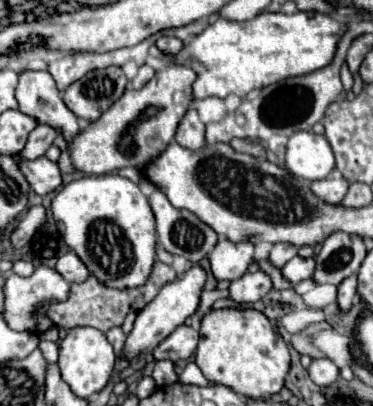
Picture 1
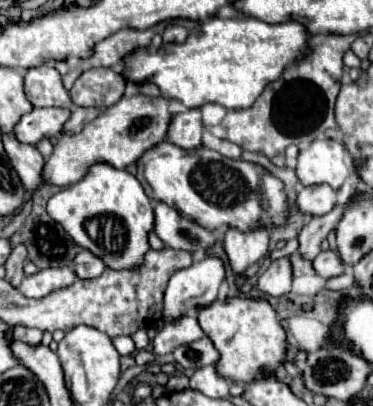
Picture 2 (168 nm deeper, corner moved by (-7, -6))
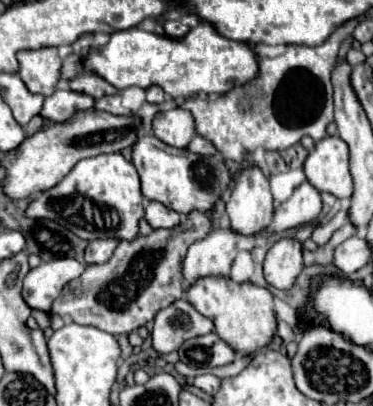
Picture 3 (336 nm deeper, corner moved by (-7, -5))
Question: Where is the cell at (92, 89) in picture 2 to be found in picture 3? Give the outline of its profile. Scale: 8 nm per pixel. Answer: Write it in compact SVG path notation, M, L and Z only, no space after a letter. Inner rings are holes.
M81 73L81 75L77 75L75 79L71 79L69 85L71 85L73 91L91 95L91 97L95 97L95 99L117 93L117 89L115 89L113 85L109 85L105 79L101 79L101 77L95 75L95 73Z

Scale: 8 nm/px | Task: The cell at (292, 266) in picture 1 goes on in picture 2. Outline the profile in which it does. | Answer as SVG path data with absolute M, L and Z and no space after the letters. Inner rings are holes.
M321 252L315 260L313 260L313 270L323 276L323 278L333 278L345 272L345 264L339 260L337 252Z

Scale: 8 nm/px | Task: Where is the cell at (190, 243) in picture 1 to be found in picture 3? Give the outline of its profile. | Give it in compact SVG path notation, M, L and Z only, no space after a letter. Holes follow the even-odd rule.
M147 201L145 203L145 219L153 229L171 229L181 223L181 215L167 209L165 205L157 201Z

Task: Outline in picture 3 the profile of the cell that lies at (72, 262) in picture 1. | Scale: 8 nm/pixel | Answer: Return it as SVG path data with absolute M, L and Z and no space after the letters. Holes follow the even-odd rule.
M115 237L91 241L85 249L85 261L87 263L105 263L113 255L117 245L119 245L119 241L115 241Z

